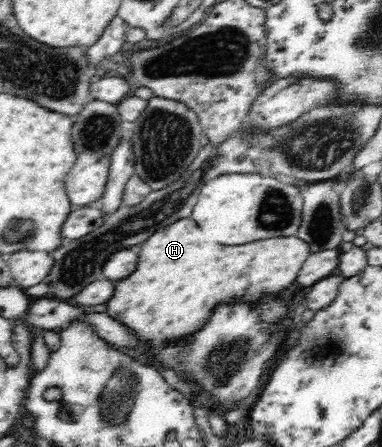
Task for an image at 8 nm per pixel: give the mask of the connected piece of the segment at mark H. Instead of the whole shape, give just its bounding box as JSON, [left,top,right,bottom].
[105,218,311,345]

